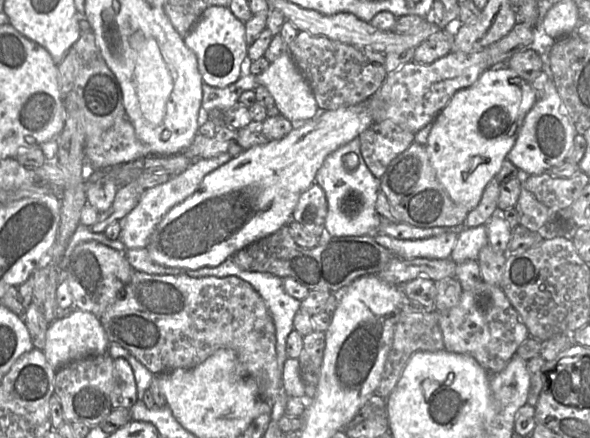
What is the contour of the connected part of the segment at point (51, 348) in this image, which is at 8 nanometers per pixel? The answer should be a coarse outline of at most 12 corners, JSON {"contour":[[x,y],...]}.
{"contour":[[74,309],[50,324],[44,354],[58,370],[108,352],[100,319]]}

